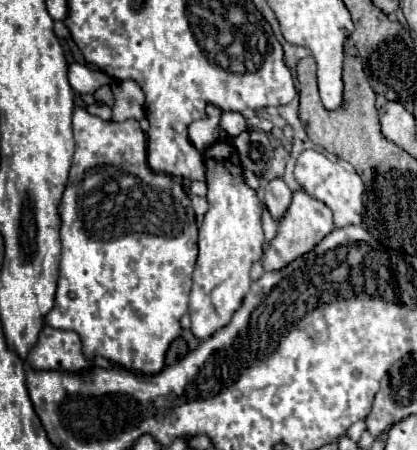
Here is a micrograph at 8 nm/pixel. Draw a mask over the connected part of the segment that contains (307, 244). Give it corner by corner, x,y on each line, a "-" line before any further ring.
294,191
292,193
292,203
286,209
286,215
278,221
276,237
270,243
264,245
264,253
260,257
260,263
262,263
264,271
282,269
288,263
292,263
296,257
312,251
314,245
320,243
332,229
334,229
334,223
332,223
330,209
322,201
316,201
310,195
306,195
304,191

